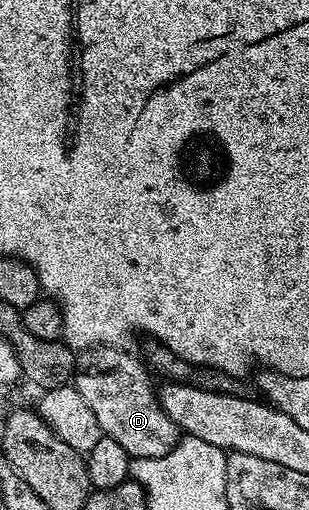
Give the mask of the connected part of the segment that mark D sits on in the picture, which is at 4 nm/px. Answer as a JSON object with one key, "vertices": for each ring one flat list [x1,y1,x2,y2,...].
{"vertices":[[96,347,87,354,88,361,81,360,76,366,74,384,78,395,86,399,103,436,114,439,126,447,128,456,161,457,181,440,182,433,162,411,157,386,152,386,143,365,120,347]]}

